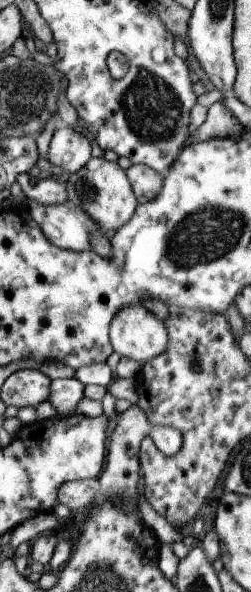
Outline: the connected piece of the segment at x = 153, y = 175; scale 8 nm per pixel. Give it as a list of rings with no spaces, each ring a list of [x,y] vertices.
[[[132,164],[125,174],[140,205],[152,200],[162,187],[163,177],[144,164]]]

